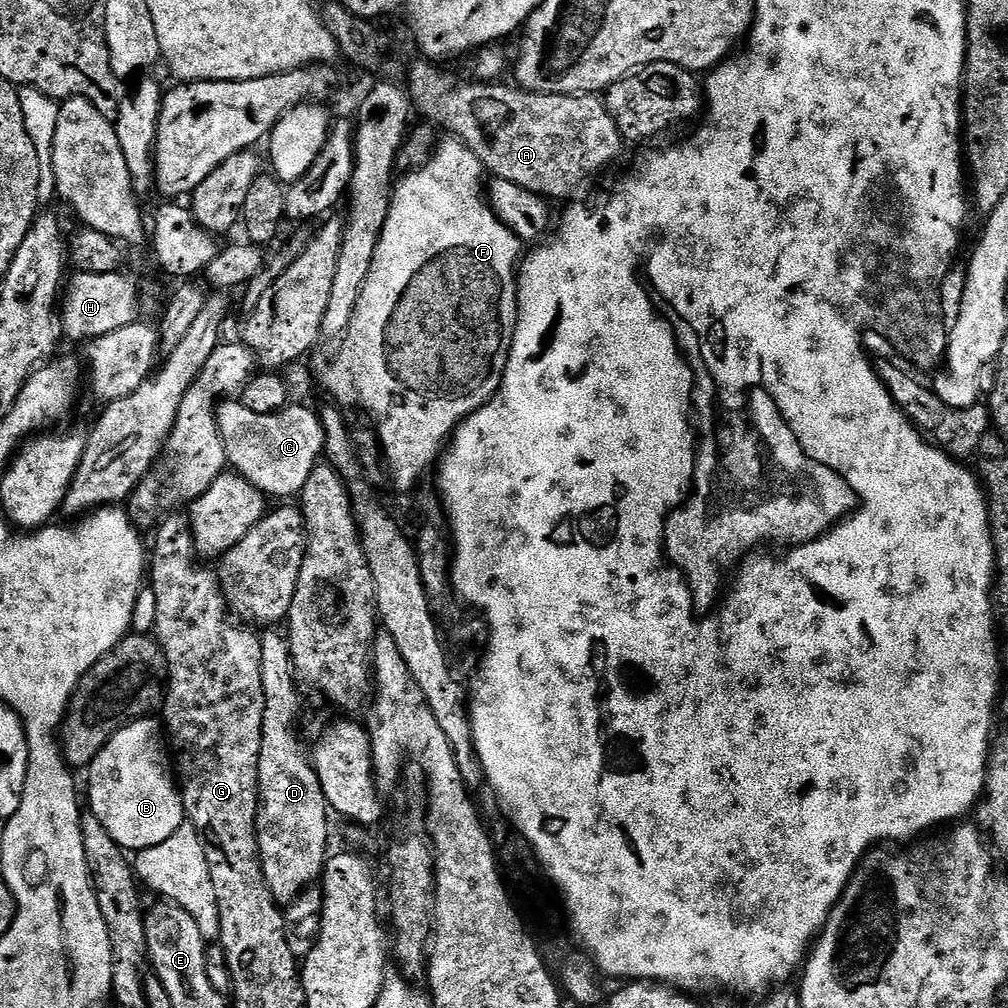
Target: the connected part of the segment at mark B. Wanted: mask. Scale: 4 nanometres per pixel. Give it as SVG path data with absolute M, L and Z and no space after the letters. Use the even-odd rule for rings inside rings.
M145 718L135 720L120 728L106 742L106 746L99 752L86 769L88 775L87 807L106 826L110 838L118 842L126 850L133 853L141 852L143 848L158 846L174 834L181 824L185 823L184 799L180 796L180 785L174 771L174 760L170 755L170 745L166 739L166 729L159 719Z

